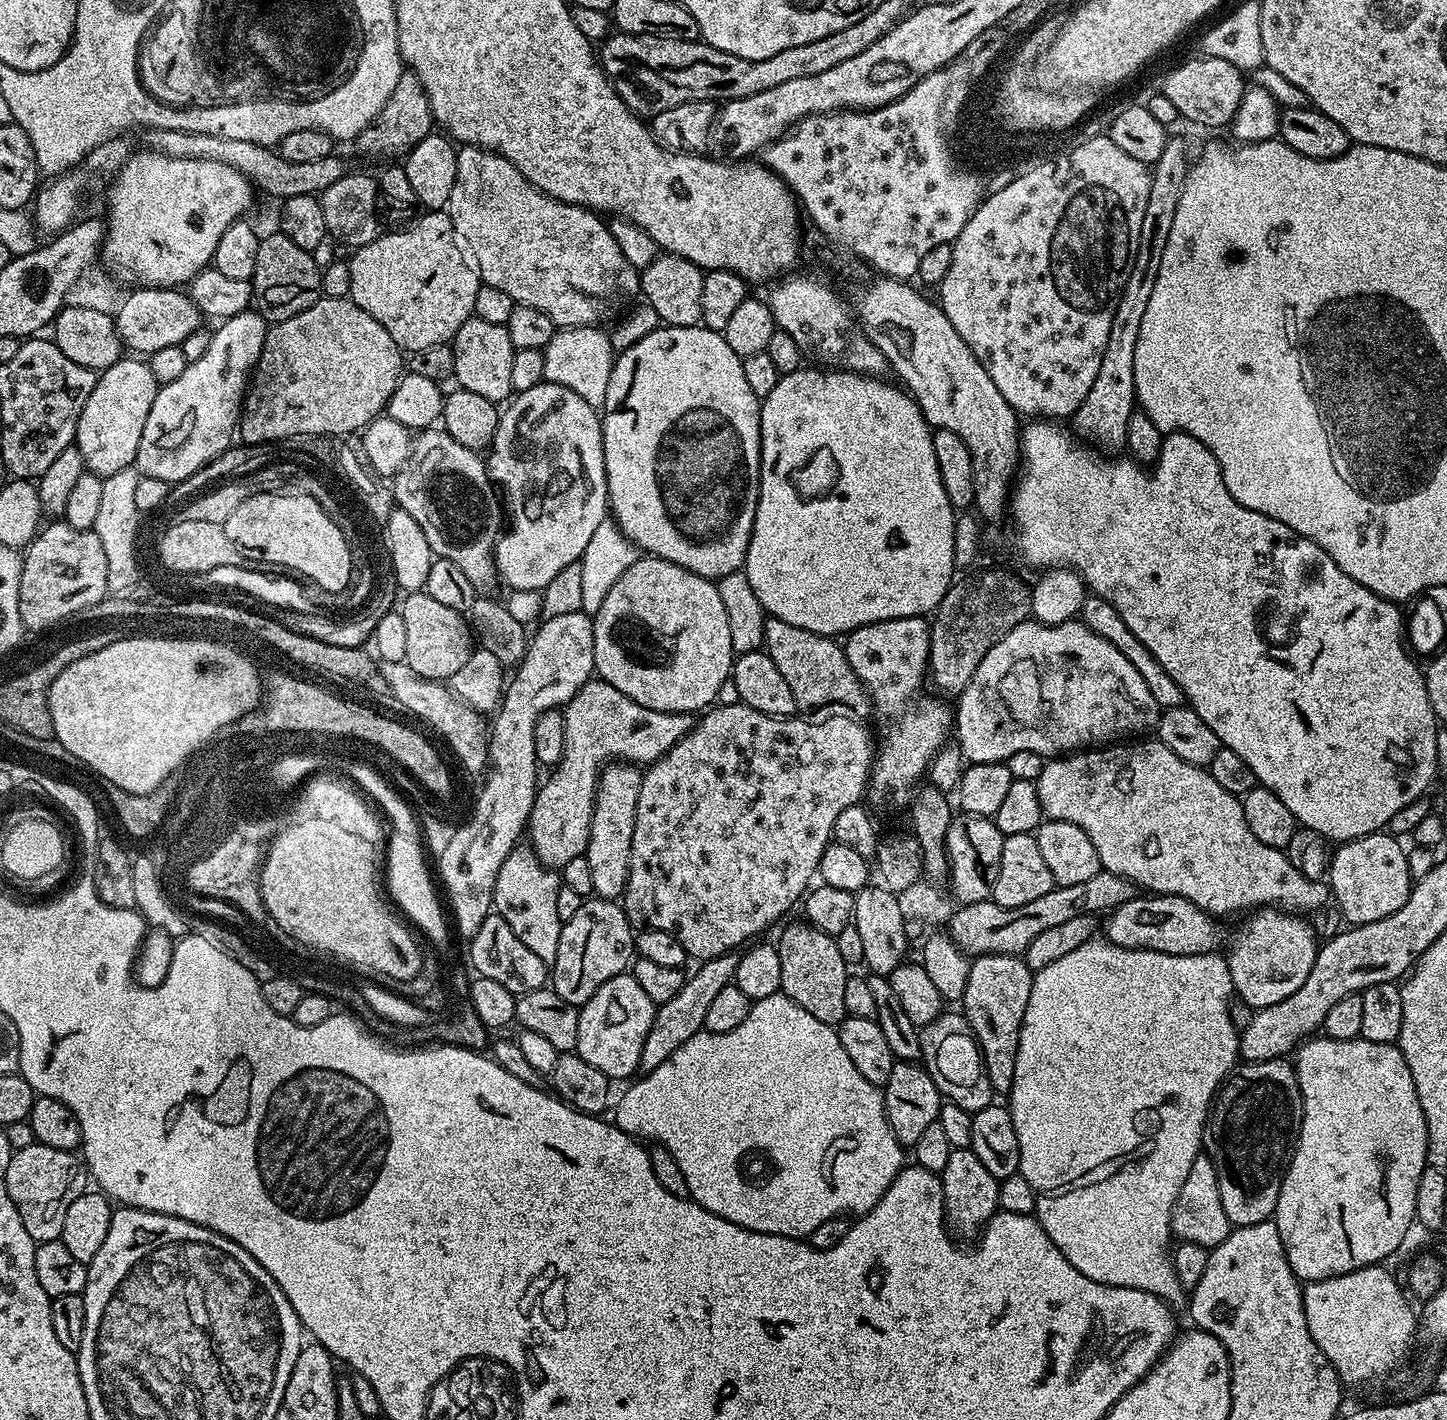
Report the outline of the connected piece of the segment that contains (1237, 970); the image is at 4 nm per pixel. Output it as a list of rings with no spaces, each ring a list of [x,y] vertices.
[[[1275,906],[1253,911],[1248,918],[1236,941],[1226,951],[1226,959],[1235,995],[1239,999],[1241,996],[1249,1004],[1249,1009],[1255,1010],[1274,1006],[1274,1002],[1282,1002],[1282,998],[1290,998],[1290,994],[1306,982],[1306,974],[1310,974],[1316,961],[1318,939],[1303,915]]]

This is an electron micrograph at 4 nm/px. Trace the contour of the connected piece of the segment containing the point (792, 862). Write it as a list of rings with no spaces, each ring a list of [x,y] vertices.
[[[739,702],[722,704],[709,707],[667,754],[643,769],[626,885],[627,907],[633,913],[636,911],[645,920],[643,923],[647,927],[666,930],[666,934],[678,938],[685,953],[689,957],[697,956],[700,962],[713,960],[727,952],[736,952],[741,946],[755,941],[759,932],[766,931],[775,920],[782,919],[795,904],[797,907],[801,903],[820,871],[820,859],[833,839],[832,831],[838,814],[842,814],[846,806],[854,806],[865,799],[874,763],[874,736],[860,720],[830,718],[823,722],[813,722],[808,718],[762,714],[762,710],[754,710],[749,704]]]

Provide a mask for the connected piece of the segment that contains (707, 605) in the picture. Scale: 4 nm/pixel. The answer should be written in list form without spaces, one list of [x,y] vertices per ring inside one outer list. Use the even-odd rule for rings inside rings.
[[[645,555],[636,559],[610,587],[601,608],[594,615],[595,675],[622,690],[626,698],[659,712],[700,714],[717,703],[716,695],[729,683],[734,663],[730,642],[730,618],[719,587],[674,562]]]

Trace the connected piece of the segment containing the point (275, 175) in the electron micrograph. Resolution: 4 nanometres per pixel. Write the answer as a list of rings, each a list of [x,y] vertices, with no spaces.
[[[147,129],[143,133],[145,149],[161,152],[167,156],[181,156],[182,158],[206,158],[207,160],[221,160],[234,170],[238,170],[252,183],[253,189],[265,192],[268,196],[280,196],[281,201],[295,196],[319,197],[326,186],[334,186],[338,178],[347,176],[350,168],[344,165],[339,154],[321,158],[315,162],[286,162],[275,147],[267,148],[254,142],[238,142],[238,138],[210,138],[210,134],[186,134],[182,130]]]

